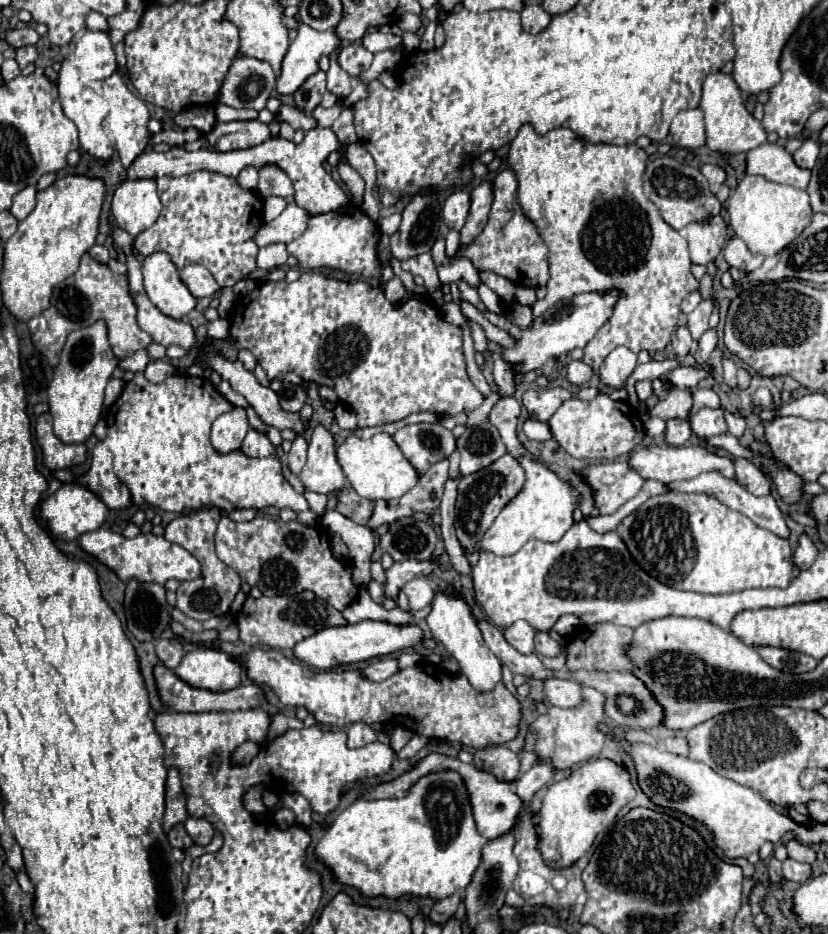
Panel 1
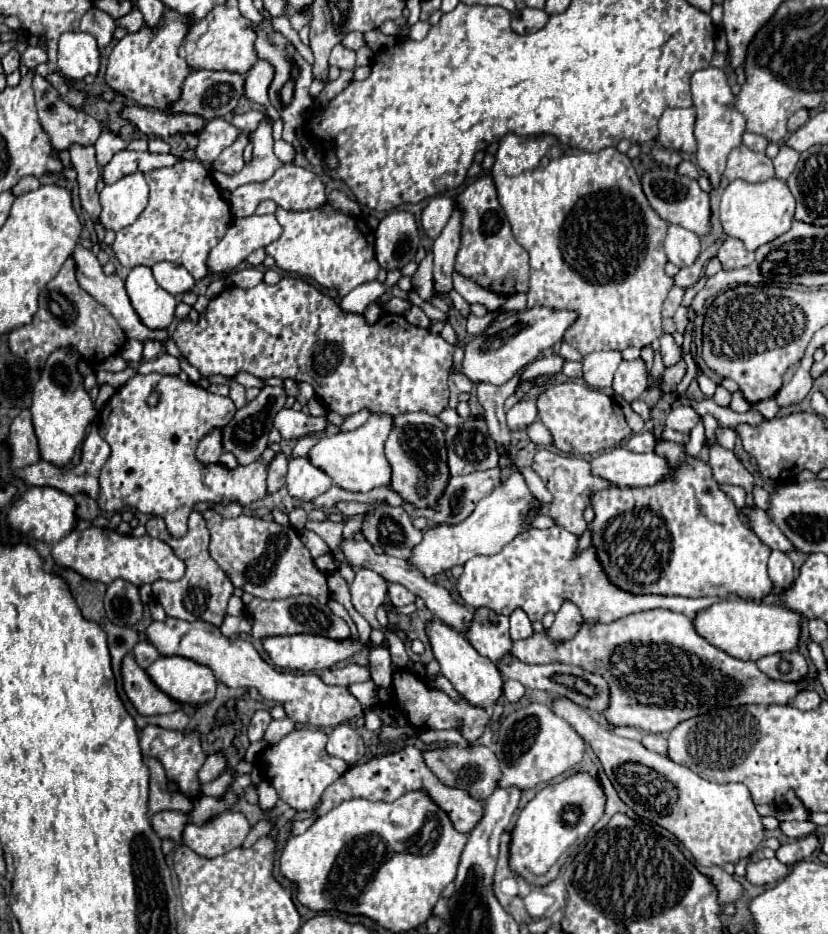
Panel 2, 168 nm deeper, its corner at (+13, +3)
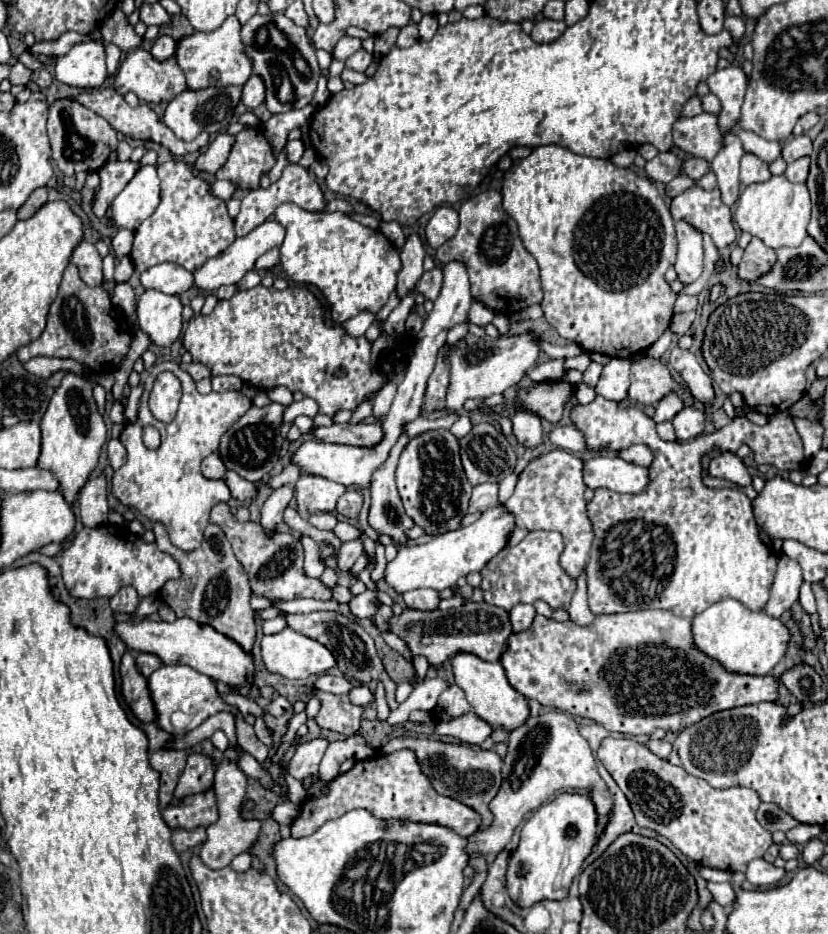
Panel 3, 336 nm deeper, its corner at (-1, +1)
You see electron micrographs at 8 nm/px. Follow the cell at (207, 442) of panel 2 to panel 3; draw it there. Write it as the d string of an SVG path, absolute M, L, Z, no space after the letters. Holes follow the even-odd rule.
M216 453L208 455L208 457L202 461L200 471L202 471L202 475L204 475L206 479L224 479L224 473L226 473L224 463L222 463L222 459L220 459Z

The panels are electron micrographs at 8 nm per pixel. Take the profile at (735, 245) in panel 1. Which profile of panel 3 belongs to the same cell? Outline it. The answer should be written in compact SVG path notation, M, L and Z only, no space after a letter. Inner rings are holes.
M752 237L738 265L738 275L740 279L754 283L762 275L766 275L770 267L774 267L774 263L776 263L776 251L766 247L758 237Z

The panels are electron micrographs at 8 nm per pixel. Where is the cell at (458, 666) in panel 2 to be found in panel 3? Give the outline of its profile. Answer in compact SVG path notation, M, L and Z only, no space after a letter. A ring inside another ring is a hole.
M460 653L452 659L452 671L454 671L456 685L466 693L466 699L468 699L472 711L482 721L486 721L490 727L494 727L494 729L504 727L506 731L514 731L514 727L520 727L530 717L530 707L528 707L526 697L510 687L504 667L498 661L488 663L488 661L478 659L476 655Z

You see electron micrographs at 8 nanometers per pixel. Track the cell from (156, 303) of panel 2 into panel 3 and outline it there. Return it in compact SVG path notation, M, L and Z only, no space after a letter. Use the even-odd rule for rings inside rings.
M144 291L138 299L138 325L152 345L168 347L182 331L182 303L174 295L160 291Z

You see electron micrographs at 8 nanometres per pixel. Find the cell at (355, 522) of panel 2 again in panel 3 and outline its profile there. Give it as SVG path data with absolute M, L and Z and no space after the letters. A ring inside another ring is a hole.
M350 541L350 543L342 543L340 549L338 549L338 555L336 555L336 569L338 571L348 571L356 559L362 555L364 547L360 541Z

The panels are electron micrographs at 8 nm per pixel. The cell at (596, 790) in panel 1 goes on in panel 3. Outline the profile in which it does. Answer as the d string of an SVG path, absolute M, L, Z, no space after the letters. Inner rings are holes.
M562 793L534 811L534 815L524 823L520 843L508 861L506 889L512 901L520 907L532 907L544 899L566 899L570 883L580 873L584 859L592 853L598 835L600 829L596 825L596 809L588 795Z

